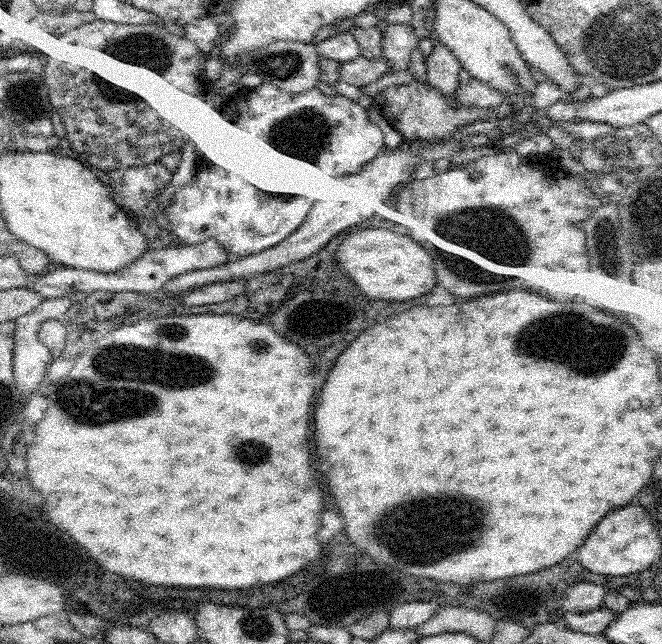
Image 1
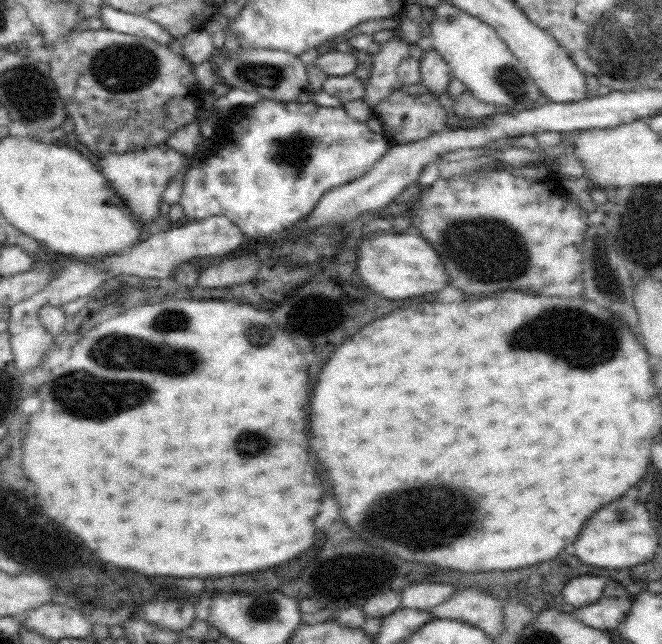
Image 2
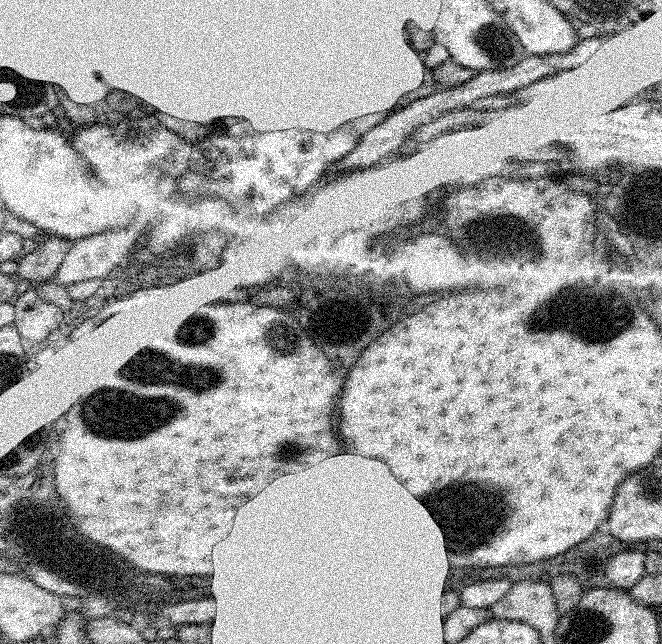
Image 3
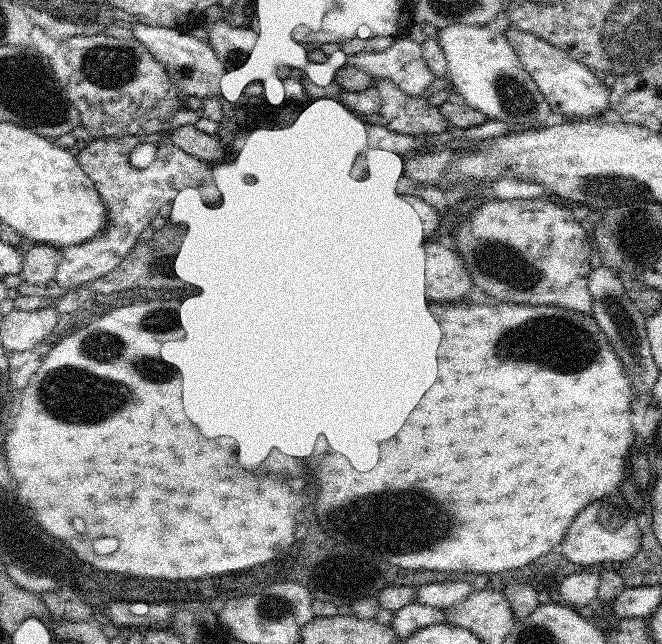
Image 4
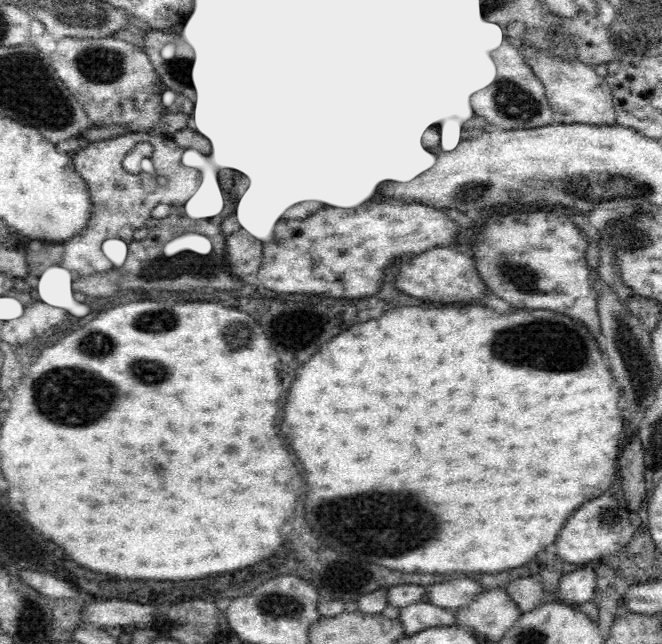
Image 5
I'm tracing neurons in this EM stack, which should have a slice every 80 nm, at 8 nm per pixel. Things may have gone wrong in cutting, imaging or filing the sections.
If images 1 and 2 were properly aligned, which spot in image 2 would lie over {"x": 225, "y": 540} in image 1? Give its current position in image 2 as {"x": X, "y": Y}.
{"x": 230, "y": 528}

